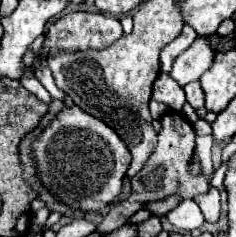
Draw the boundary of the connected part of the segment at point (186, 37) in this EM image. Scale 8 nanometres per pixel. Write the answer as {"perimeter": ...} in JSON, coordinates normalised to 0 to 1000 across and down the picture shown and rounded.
{"perimeter":[[[784,97],[767,148],[758,148],[742,173],[725,173],[725,181],[682,215],[682,300],[691,300],[691,308],[716,308],[716,300],[725,300],[725,274],[733,274],[733,249],[742,249],[758,224],[775,224],[826,165],[835,165],[826,122],[809,122],[809,105]]]}

